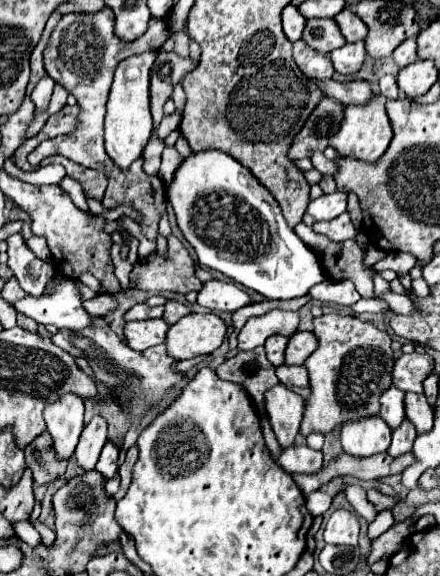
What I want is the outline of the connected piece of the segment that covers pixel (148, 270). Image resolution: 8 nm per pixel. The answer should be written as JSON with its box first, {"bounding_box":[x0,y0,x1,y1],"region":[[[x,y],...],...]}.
{"bounding_box":[129,234,201,294],"region":[[[169,234],[167,252],[153,252],[145,260],[133,264],[129,274],[131,288],[135,290],[155,290],[155,292],[179,292],[187,294],[191,290],[201,290],[201,280],[195,276],[195,262],[183,244]]]}

